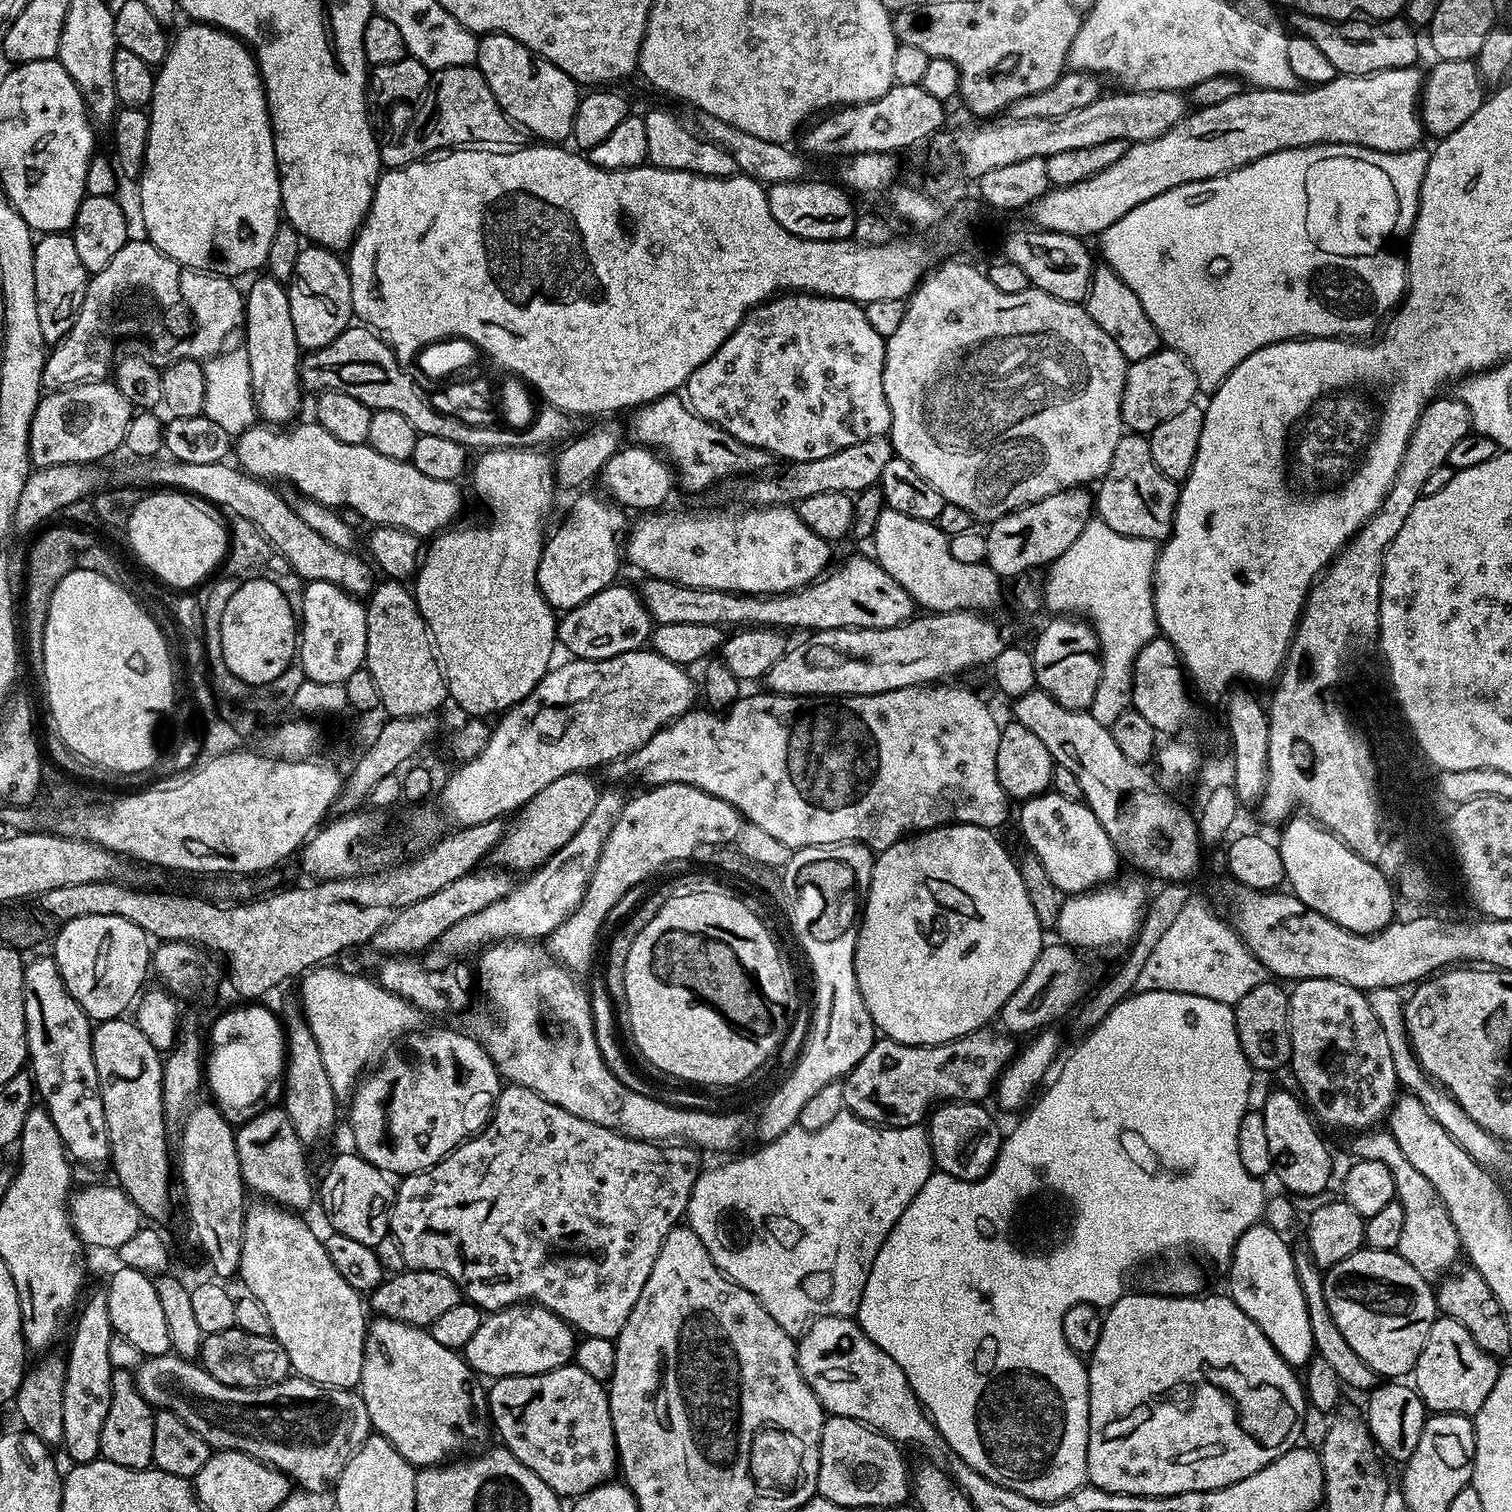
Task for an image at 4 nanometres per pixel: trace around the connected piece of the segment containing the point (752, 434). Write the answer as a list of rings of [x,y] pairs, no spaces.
[[[789,292],[777,294],[771,300],[753,308],[744,315],[744,321],[718,346],[718,350],[694,374],[690,374],[686,385],[686,403],[696,415],[702,419],[717,424],[722,430],[730,433],[738,442],[745,446],[760,448],[773,457],[781,456],[784,462],[810,462],[814,458],[826,458],[826,454],[838,454],[838,450],[846,450],[846,446],[854,446],[858,442],[875,440],[878,436],[888,436],[892,431],[892,415],[886,402],[884,389],[884,345],[885,337],[870,326],[863,307],[853,300],[843,300],[833,296],[813,296],[810,292]]]

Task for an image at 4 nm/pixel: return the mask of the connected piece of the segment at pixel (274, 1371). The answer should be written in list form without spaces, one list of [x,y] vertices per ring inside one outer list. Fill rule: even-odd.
[[[243,1327],[227,1328],[221,1332],[210,1332],[200,1345],[199,1363],[218,1382],[235,1388],[261,1388],[277,1384],[290,1375],[286,1350],[271,1335],[260,1332],[243,1332]]]

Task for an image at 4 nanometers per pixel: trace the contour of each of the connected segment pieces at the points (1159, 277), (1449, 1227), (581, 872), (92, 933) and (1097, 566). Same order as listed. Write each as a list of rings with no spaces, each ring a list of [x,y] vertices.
[[[1315,144],[1309,148],[1287,148],[1281,152],[1275,152],[1269,156],[1258,158],[1253,164],[1247,164],[1233,172],[1227,172],[1226,174],[1215,176],[1209,180],[1199,180],[1198,182],[1190,182],[1182,186],[1174,186],[1174,190],[1166,190],[1166,194],[1158,194],[1154,198],[1150,198],[1150,202],[1142,202],[1137,208],[1130,210],[1122,218],[1118,218],[1118,222],[1114,222],[1114,226],[1110,226],[1099,237],[1098,243],[1100,243],[1101,250],[1104,251],[1103,263],[1107,265],[1107,267],[1114,269],[1118,274],[1118,278],[1122,278],[1122,282],[1126,282],[1126,286],[1130,286],[1130,290],[1134,290],[1134,294],[1138,294],[1138,302],[1142,302],[1142,310],[1146,310],[1146,318],[1150,318],[1150,322],[1154,322],[1161,341],[1163,341],[1171,351],[1180,352],[1188,359],[1190,366],[1196,372],[1197,389],[1199,389],[1201,393],[1211,394],[1219,389],[1221,382],[1225,380],[1242,361],[1250,358],[1250,354],[1254,354],[1260,348],[1277,344],[1283,340],[1299,340],[1301,338],[1315,338],[1318,340],[1368,338],[1373,335],[1372,327],[1376,324],[1376,316],[1381,316],[1381,318],[1387,317],[1389,313],[1399,305],[1404,294],[1408,278],[1408,265],[1406,263],[1405,253],[1403,251],[1396,252],[1396,248],[1403,249],[1405,247],[1408,233],[1411,232],[1412,224],[1416,221],[1416,212],[1420,209],[1420,187],[1426,174],[1429,155],[1429,149],[1427,147],[1424,149],[1424,146],[1411,148],[1408,152],[1379,152],[1378,150],[1363,148],[1357,144]]]
[[[1369,1130],[1359,1133],[1352,1144],[1353,1157],[1362,1160],[1377,1160],[1382,1162],[1394,1174],[1396,1199],[1400,1201],[1402,1210],[1406,1214],[1406,1224],[1402,1226],[1402,1238],[1398,1238],[1398,1251],[1414,1270],[1424,1275],[1425,1280],[1432,1282],[1443,1277],[1448,1268],[1456,1259],[1461,1259],[1462,1249],[1458,1230],[1444,1209],[1440,1195],[1426,1182],[1425,1176],[1419,1170],[1414,1170],[1414,1165],[1402,1154],[1398,1142],[1387,1130]]]
[[[601,791],[598,802],[594,802],[594,810],[590,810],[590,818],[582,822],[578,834],[574,834],[562,850],[555,852],[551,860],[541,864],[527,878],[521,879],[524,881],[521,884],[519,881],[498,902],[486,906],[486,910],[478,910],[478,914],[470,914],[468,918],[454,922],[454,926],[440,936],[438,948],[452,956],[460,956],[463,952],[475,953],[497,940],[519,938],[527,942],[539,936],[551,936],[552,931],[562,926],[562,922],[566,922],[568,915],[582,902],[592,871],[602,854],[602,846],[625,803],[626,796],[622,793]]]
[[[87,916],[78,922],[78,928],[84,931],[84,937],[76,940],[77,925],[72,922],[65,923],[56,940],[56,953],[54,959],[60,967],[60,977],[66,984],[77,1002],[84,1007],[84,1013],[89,1020],[99,1022],[114,1020],[125,1015],[124,1012],[133,1007],[134,1001],[141,995],[145,987],[144,979],[150,976],[150,937],[143,932],[134,922],[117,916]]]
[[[1098,518],[1088,524],[1074,538],[1074,546],[1066,550],[1047,569],[1048,581],[1042,584],[1042,600],[1053,608],[1056,614],[1075,614],[1092,625],[1100,643],[1100,660],[1104,664],[1104,677],[1100,680],[1096,700],[1091,706],[1094,719],[1103,724],[1112,725],[1119,715],[1132,708],[1132,667],[1146,642],[1158,635],[1156,611],[1152,597],[1152,575],[1156,565],[1158,551],[1157,541],[1146,538],[1134,538],[1126,534],[1118,534],[1118,530],[1110,530],[1106,522]]]

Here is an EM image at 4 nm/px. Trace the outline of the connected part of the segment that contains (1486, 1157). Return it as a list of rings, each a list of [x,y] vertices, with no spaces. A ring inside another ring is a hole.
[[[1374,988],[1367,993],[1367,998],[1370,1010],[1374,1010],[1374,1018],[1378,1018],[1386,1034],[1386,1042],[1390,1042],[1390,1058],[1394,1058],[1399,1087],[1405,1093],[1416,1096],[1418,1102],[1422,1102],[1426,1114],[1430,1114],[1430,1118],[1434,1118],[1434,1122],[1438,1122],[1438,1126],[1442,1126],[1442,1130],[1446,1130],[1446,1134],[1450,1134],[1450,1138],[1454,1138],[1454,1142],[1458,1142],[1458,1146],[1462,1146],[1462,1150],[1466,1150],[1466,1154],[1470,1154],[1470,1158],[1474,1158],[1476,1164],[1481,1164],[1489,1170],[1506,1167],[1509,1149],[1504,1141],[1496,1139],[1485,1128],[1478,1126],[1478,1122],[1474,1122],[1474,1118],[1470,1118],[1470,1114],[1466,1114],[1462,1106],[1458,1106],[1456,1099],[1449,1092],[1445,1092],[1416,1061],[1404,1025],[1405,993],[1398,988]]]

